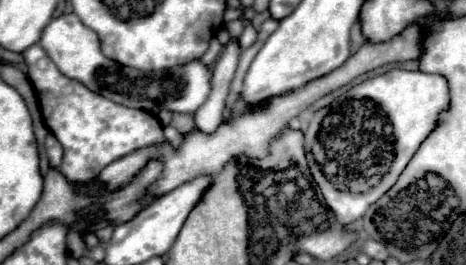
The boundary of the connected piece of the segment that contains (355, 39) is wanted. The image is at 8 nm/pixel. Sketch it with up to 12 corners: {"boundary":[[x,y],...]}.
{"boundary":[[356,20],[351,29],[350,54],[358,51],[364,39],[361,21]]}

